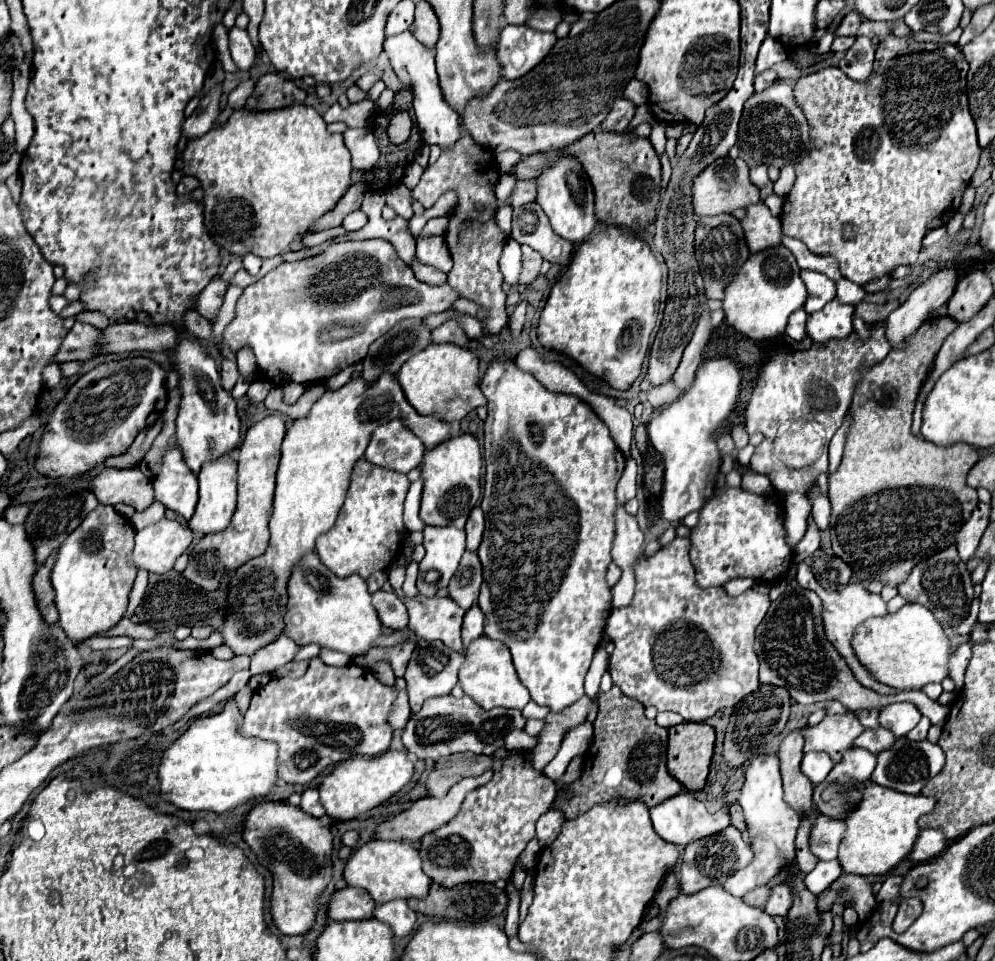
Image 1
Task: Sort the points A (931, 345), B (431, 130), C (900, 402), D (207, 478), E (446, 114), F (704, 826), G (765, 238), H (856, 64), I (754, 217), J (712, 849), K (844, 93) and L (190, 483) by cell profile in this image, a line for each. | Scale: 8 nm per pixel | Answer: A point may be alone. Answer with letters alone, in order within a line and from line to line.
A C
B E
D
F
G I
H
J
K
L

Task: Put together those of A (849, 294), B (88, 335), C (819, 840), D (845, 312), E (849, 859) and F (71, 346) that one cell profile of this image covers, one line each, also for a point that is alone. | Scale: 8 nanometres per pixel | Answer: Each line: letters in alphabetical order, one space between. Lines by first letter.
A
B F
C
D
E

